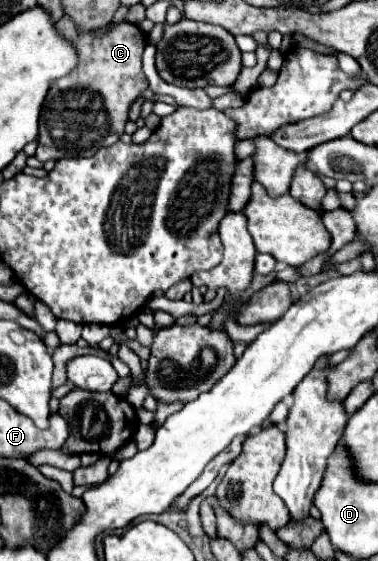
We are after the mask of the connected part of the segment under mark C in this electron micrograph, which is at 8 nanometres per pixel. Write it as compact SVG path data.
M63 16L57 22L57 32L75 44L79 60L77 68L73 68L69 76L55 80L49 86L49 96L45 96L45 104L41 108L43 124L39 124L39 148L35 152L35 158L41 162L75 158L83 154L89 156L103 146L113 146L125 130L129 106L147 88L147 78L141 70L141 54L147 38L135 24L111 24L111 30L105 36L93 36L93 32L79 34L73 22Z

